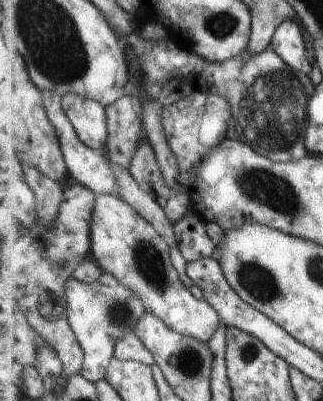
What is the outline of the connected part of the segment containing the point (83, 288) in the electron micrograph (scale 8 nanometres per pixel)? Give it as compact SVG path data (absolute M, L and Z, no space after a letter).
M106 272L96 283L86 283L73 276L69 279L69 315L71 324L86 351L85 369L82 375L99 384L108 379L108 371L115 363L119 341L125 335L137 331L139 323L149 313L145 301L137 291L119 281L113 273Z

